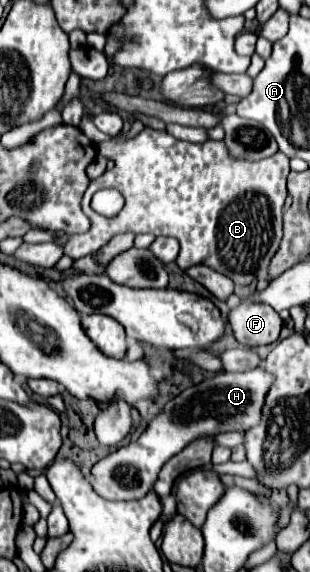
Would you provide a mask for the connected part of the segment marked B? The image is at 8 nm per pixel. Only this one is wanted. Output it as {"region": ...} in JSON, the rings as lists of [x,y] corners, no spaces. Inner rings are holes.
{"region":[[[144,128],[138,136],[126,142],[100,142],[98,152],[114,160],[114,168],[92,180],[84,192],[82,210],[90,218],[90,230],[84,234],[68,236],[64,244],[64,256],[76,260],[94,254],[120,232],[150,232],[154,236],[174,236],[180,242],[180,256],[176,262],[182,270],[194,264],[206,264],[230,276],[238,286],[248,286],[256,278],[256,270],[270,264],[282,240],[282,206],[286,200],[286,176],[290,170],[288,158],[282,152],[276,152],[274,156],[258,162],[236,160],[228,154],[224,142],[208,140],[202,144],[190,144],[176,140],[166,130],[154,128]],[[102,188],[116,188],[126,198],[122,212],[114,218],[104,218],[90,208],[92,194]]]}

